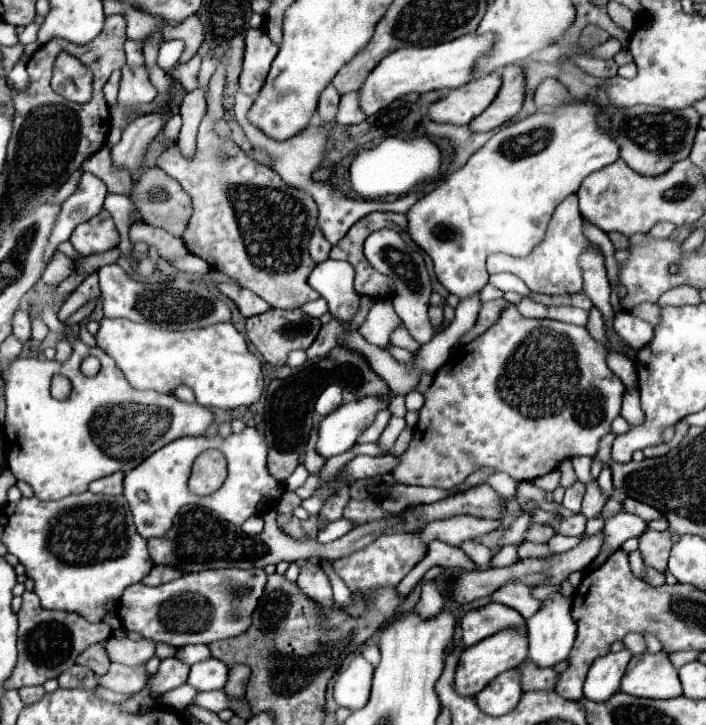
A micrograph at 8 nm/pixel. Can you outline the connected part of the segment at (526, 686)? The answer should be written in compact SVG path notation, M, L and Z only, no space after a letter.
M525 662L519 666L519 670L523 672L523 690L535 690L535 692L549 692L555 690L557 684L557 672L553 668L537 668L533 666L533 662Z

